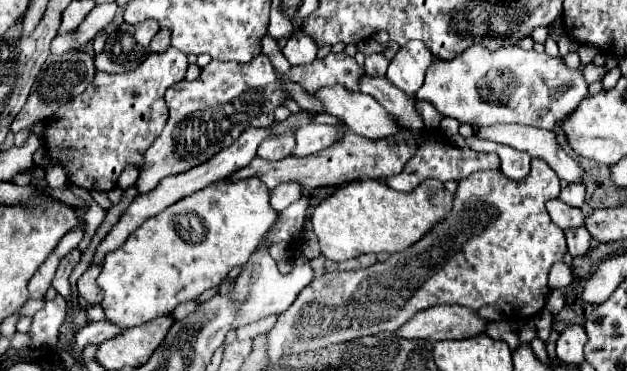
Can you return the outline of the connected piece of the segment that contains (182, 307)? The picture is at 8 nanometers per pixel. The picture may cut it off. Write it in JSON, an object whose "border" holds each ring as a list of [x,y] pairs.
{"border":[[[192,300],[186,303],[179,304],[170,315],[175,320],[182,320],[185,316],[188,316],[191,312],[194,312],[199,306],[199,302],[196,300]]]}

